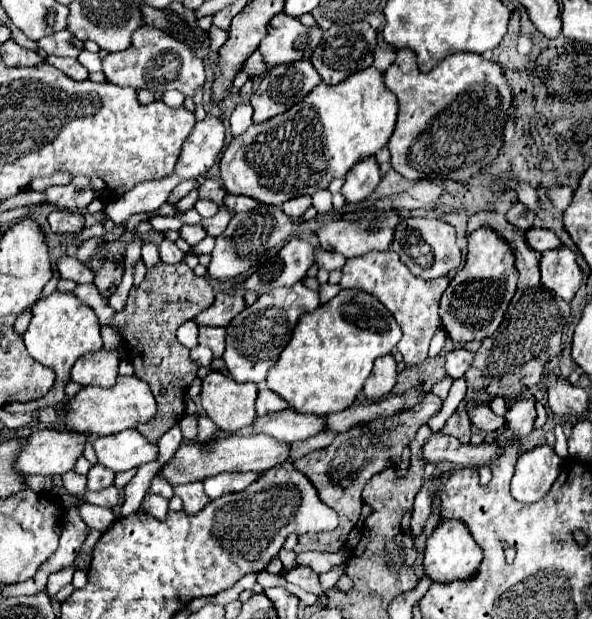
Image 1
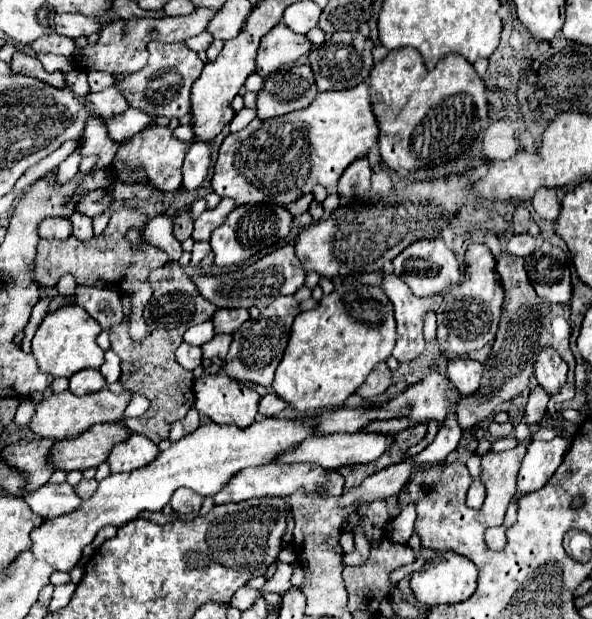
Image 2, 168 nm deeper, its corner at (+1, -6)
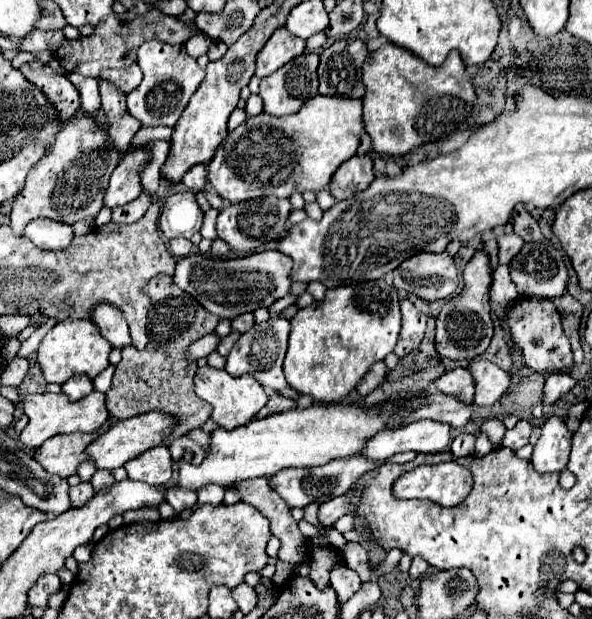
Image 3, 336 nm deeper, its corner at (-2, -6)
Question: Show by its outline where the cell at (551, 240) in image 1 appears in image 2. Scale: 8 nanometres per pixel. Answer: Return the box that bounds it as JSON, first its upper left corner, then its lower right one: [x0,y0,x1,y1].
[505,234,539,258]

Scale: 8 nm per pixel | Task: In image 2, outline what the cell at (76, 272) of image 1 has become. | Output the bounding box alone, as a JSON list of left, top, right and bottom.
[75,286,123,330]

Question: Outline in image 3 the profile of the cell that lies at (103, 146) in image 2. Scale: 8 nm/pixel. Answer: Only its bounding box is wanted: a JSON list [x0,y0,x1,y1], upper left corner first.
[68,74,100,116]

